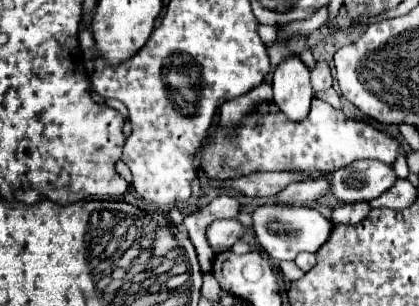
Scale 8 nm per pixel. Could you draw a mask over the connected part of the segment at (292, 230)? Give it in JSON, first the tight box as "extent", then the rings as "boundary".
{"extent":[253,203,329,261],"boundary":[[[267,203],[253,211],[253,231],[259,247],[275,261],[295,261],[295,257],[303,251],[317,253],[317,249],[329,237],[329,225],[317,209],[311,207],[295,207],[295,205],[279,205]]]}

